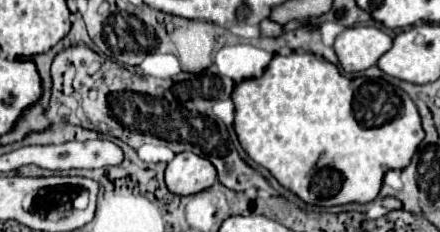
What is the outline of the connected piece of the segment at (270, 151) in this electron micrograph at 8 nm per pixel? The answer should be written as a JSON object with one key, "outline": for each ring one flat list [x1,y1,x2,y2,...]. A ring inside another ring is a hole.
{"outline":[[306,52,274,56,260,78,244,80,234,88,232,102,236,106,234,128,246,154,266,168,280,186,310,206,330,208,352,202,372,202,380,192,384,174,388,170,406,168,424,140,418,108,402,88,382,78,360,76,348,80,334,64]]}

